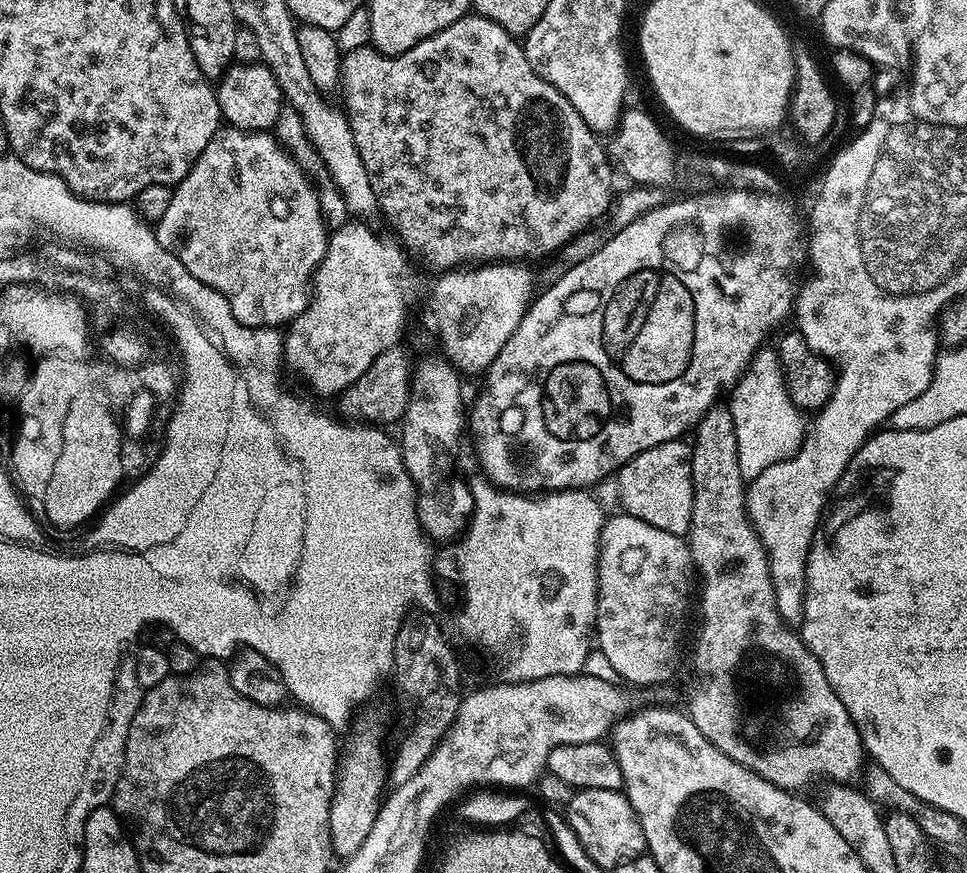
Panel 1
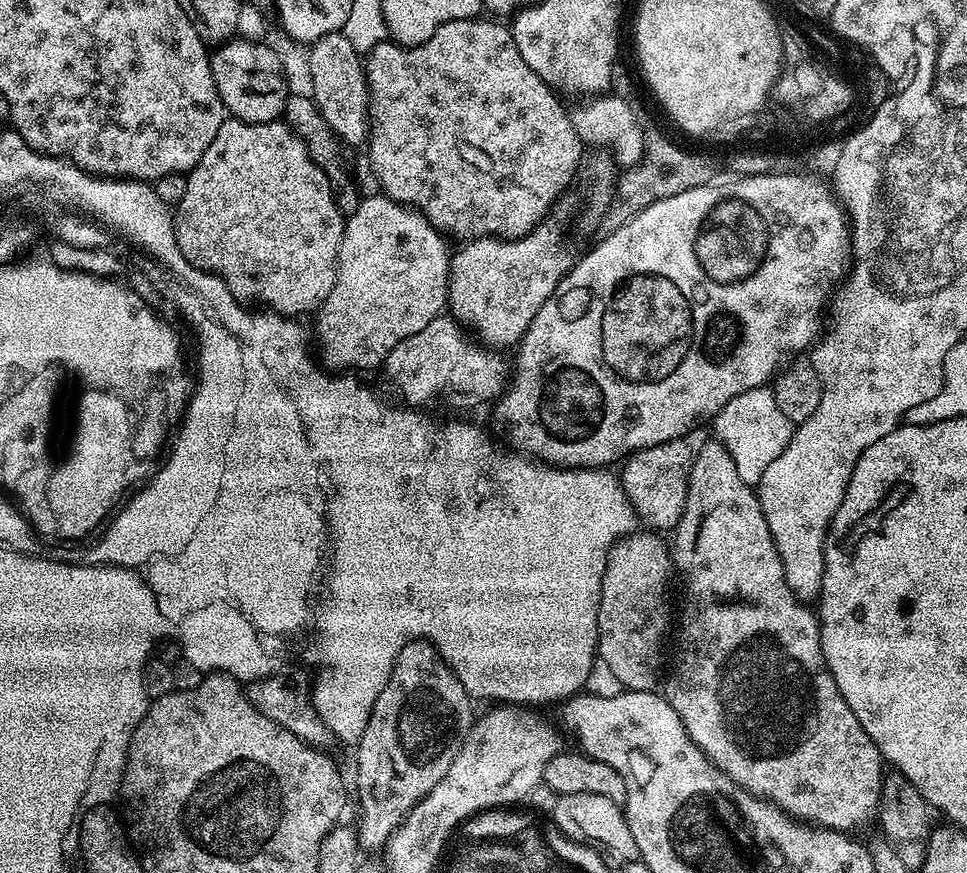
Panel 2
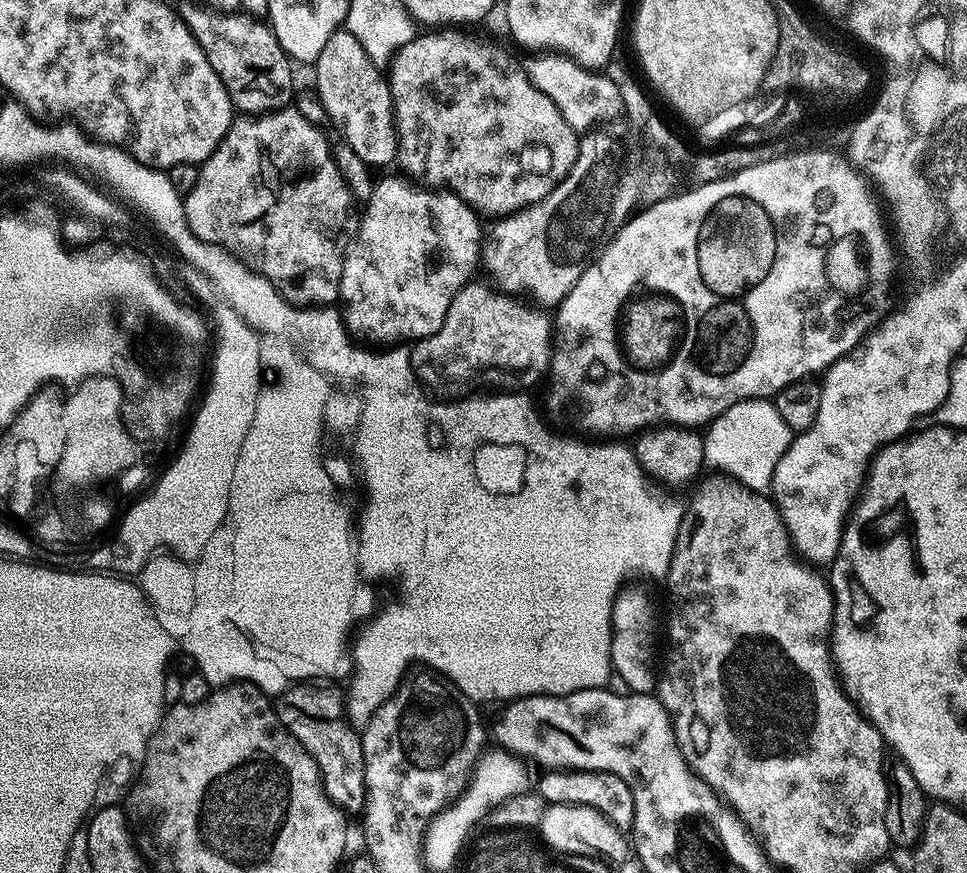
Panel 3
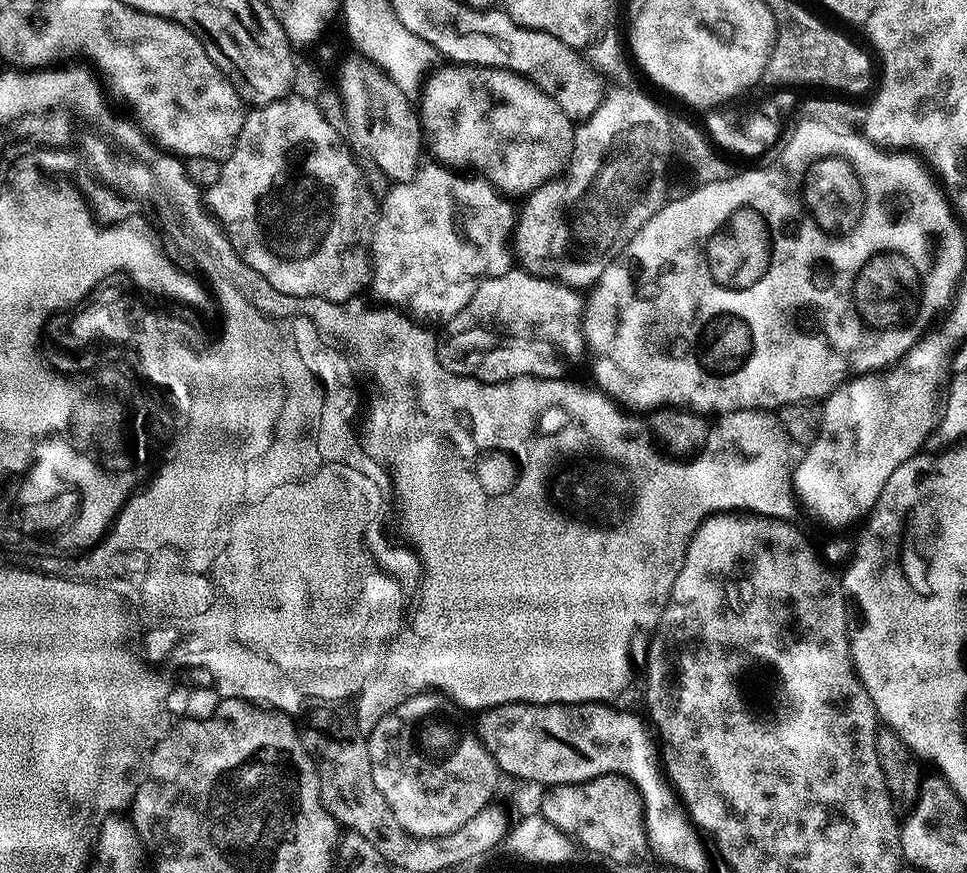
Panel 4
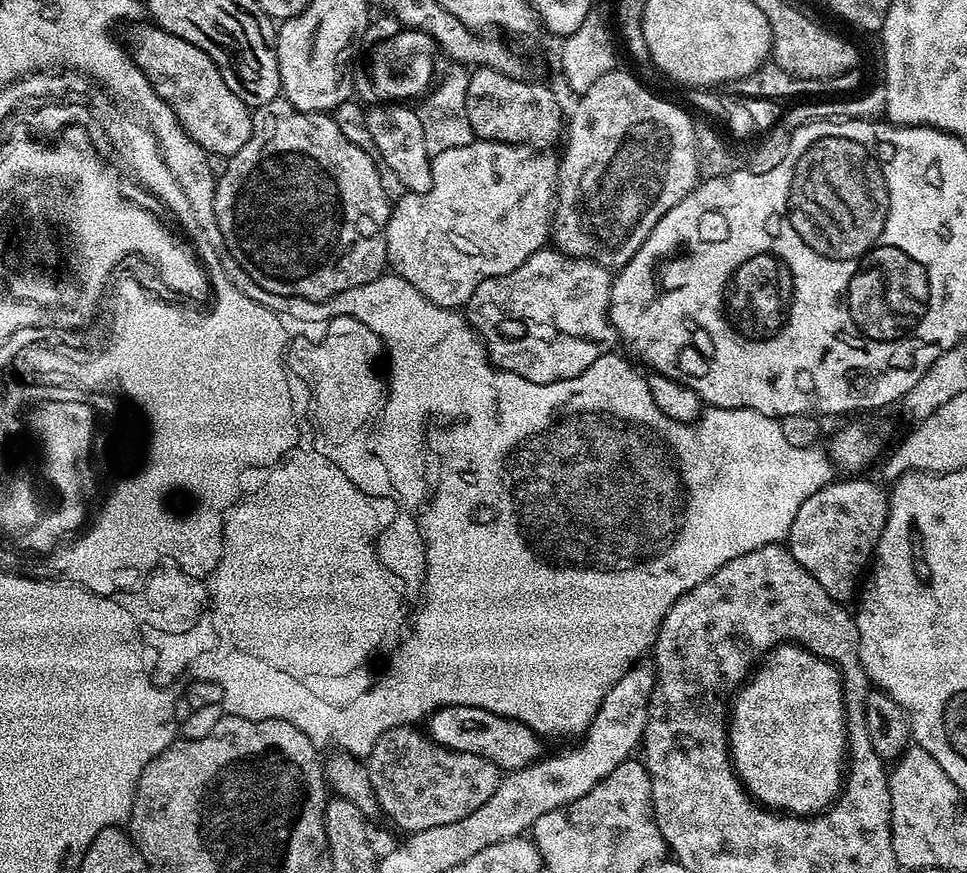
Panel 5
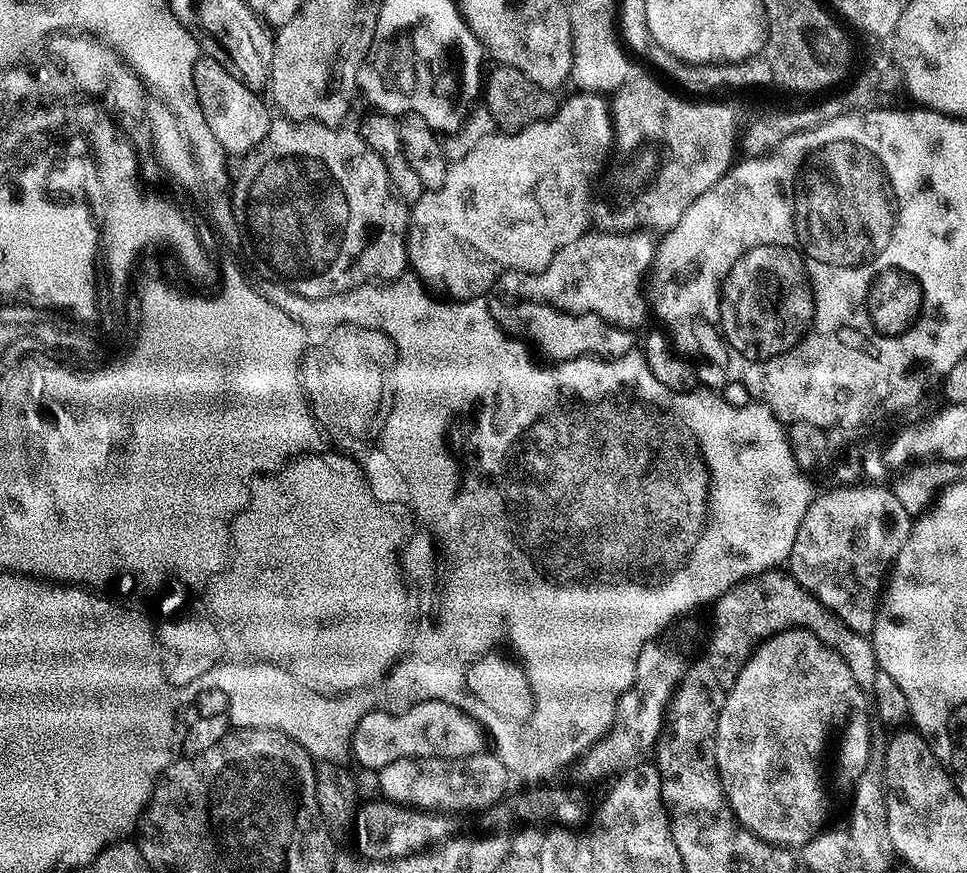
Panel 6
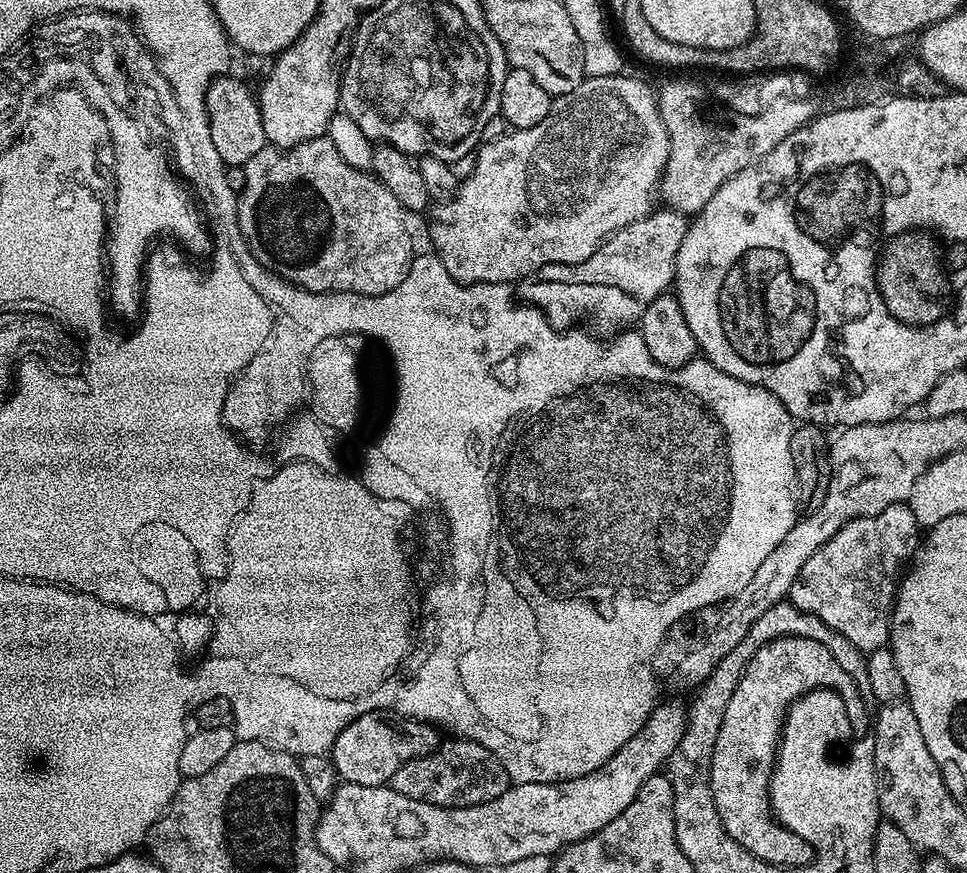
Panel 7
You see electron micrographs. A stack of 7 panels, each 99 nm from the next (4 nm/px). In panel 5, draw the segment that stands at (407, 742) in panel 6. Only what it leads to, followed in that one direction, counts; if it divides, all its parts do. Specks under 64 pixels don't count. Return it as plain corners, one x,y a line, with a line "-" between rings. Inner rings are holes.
450,705
437,708
427,717
427,735
444,748
452,748
456,752
469,752
475,756
485,756
500,770
526,768
536,763
541,755
537,734
532,732
522,721
509,720
506,717
482,710
474,706

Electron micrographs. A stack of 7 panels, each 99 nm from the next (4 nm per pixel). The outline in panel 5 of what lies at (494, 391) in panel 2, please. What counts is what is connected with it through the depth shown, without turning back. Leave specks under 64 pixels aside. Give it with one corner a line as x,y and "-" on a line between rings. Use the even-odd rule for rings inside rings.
545,246
536,251
530,258
526,258
526,262
522,262
522,266
518,266
518,270
514,270
505,276
495,276
481,282
468,300
466,312
469,312
467,312
467,315
470,317
471,323
487,348
487,356
497,368
518,374
530,382
552,384
555,380
569,380
578,374
582,374
582,370
591,366
599,356
611,353
615,349
612,347
618,344
616,330
613,328
611,320
608,319
608,305
612,303
613,279
613,273
605,265
598,264
594,260
581,260
578,256
565,256
555,247

